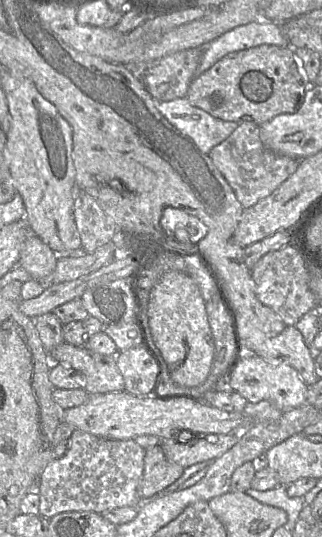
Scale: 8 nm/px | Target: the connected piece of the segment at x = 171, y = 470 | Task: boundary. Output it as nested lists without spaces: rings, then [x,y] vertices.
[[[160,444],[146,449],[144,471],[138,485],[138,495],[143,501],[152,499],[174,483],[184,472],[181,465],[169,461]]]

